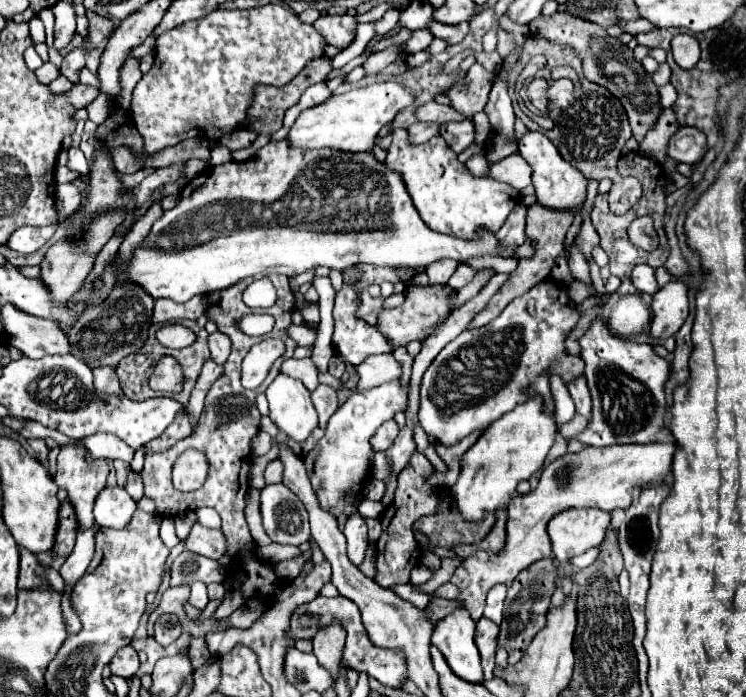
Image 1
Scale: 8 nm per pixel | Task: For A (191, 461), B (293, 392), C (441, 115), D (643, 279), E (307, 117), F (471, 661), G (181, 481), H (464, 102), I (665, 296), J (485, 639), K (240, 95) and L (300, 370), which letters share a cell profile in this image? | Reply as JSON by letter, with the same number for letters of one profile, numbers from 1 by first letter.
{"A":1,"B":2,"C":3,"D":4,"E":5,"F":6,"G":1,"H":7,"I":8,"J":9,"K":10,"L":11}

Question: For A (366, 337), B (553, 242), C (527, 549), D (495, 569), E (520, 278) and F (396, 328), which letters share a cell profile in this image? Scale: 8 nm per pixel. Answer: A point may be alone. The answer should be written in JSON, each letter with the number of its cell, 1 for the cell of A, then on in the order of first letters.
{"A":1,"B":2,"C":3,"D":3,"E":2,"F":4}

